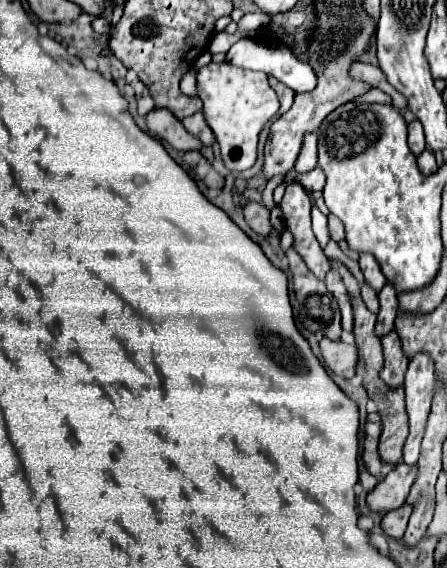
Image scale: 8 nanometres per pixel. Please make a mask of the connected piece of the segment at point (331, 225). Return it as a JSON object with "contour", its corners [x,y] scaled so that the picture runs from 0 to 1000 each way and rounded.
{"contour":[[[734,379],[734,407],[738,407],[738,421],[747,424],[765,424],[770,421],[770,396],[752,379]]]}

